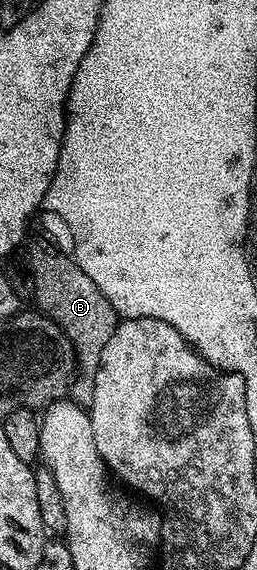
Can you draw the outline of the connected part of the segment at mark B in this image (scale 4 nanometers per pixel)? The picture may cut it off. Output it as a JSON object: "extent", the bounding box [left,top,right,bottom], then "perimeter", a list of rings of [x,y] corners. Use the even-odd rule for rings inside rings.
{"extent":[25,226,121,405],"perimeter":[[[32,226],[25,239],[27,247],[27,263],[29,274],[35,286],[34,306],[48,315],[69,337],[75,350],[75,361],[78,374],[71,380],[69,395],[80,405],[89,405],[93,401],[93,372],[99,367],[101,353],[105,345],[109,345],[109,337],[113,337],[115,328],[121,319],[116,315],[113,305],[105,301],[105,293],[85,277],[70,254],[67,255],[55,244],[55,239],[47,231]]]}

